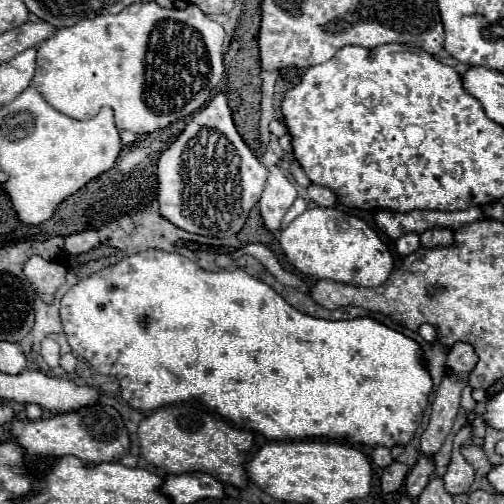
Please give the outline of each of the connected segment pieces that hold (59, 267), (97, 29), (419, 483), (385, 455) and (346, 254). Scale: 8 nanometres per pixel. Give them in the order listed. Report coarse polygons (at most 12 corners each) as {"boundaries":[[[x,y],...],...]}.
{"boundaries":[[[40,255],[24,263],[24,275],[44,303],[66,283],[68,269]],[[196,5],[58,29],[32,85],[60,113],[158,131],[224,75]],[[420,455],[404,489],[416,499],[426,487],[434,459]],[[376,447],[372,461],[378,467],[388,467],[392,459],[390,449]],[[312,207],[282,233],[308,279],[378,287],[394,269],[364,219]]]}

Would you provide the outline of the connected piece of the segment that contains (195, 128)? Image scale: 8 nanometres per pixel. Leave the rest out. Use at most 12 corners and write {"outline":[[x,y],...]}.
{"outline":[[224,93],[158,157],[160,213],[236,235],[268,169]]}

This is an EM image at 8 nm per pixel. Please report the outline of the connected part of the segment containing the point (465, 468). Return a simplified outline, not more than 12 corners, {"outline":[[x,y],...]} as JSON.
{"outline":[[454,439],[452,461],[444,475],[450,495],[468,493],[474,481],[472,465],[462,457],[464,441]]}

